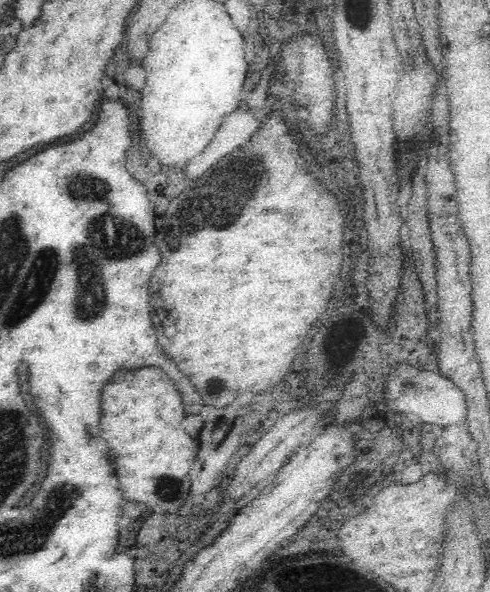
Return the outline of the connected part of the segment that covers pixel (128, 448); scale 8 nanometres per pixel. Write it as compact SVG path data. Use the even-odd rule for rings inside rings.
M158 368L124 372L102 394L102 438L108 442L122 498L154 506L152 510L174 514L190 496L190 466L198 448L184 428L184 406L174 382Z

